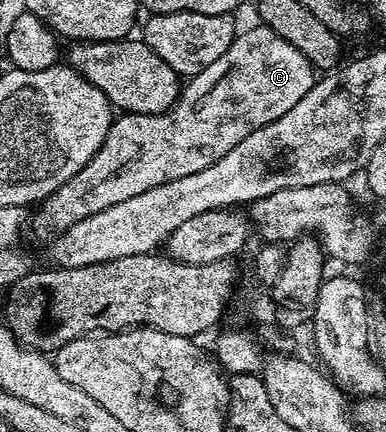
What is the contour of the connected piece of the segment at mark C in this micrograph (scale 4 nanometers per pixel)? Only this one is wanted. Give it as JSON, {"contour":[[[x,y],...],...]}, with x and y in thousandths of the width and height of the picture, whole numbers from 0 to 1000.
{"contour":[[[663,60],[617,72],[604,86],[588,118],[536,153],[536,162],[516,162],[516,171],[487,178],[466,206],[459,234],[427,259],[412,264],[350,264],[329,259],[306,266],[293,280],[288,301],[256,338],[256,347],[163,431],[145,435],[119,463],[104,465],[93,484],[96,502],[83,502],[80,519],[109,528],[124,542],[171,537],[194,514],[225,505],[236,495],[256,495],[256,486],[277,486],[277,477],[298,477],[298,468],[329,468],[329,458],[350,458],[350,449],[370,449],[402,431],[453,412],[484,412],[484,403],[505,403],[578,366],[588,347],[619,338],[640,310],[661,310],[681,292],[712,282],[712,273],[733,273],[795,208],[816,192],[816,160],[806,141],[785,127],[754,97],[744,97],[684,60]]]}

